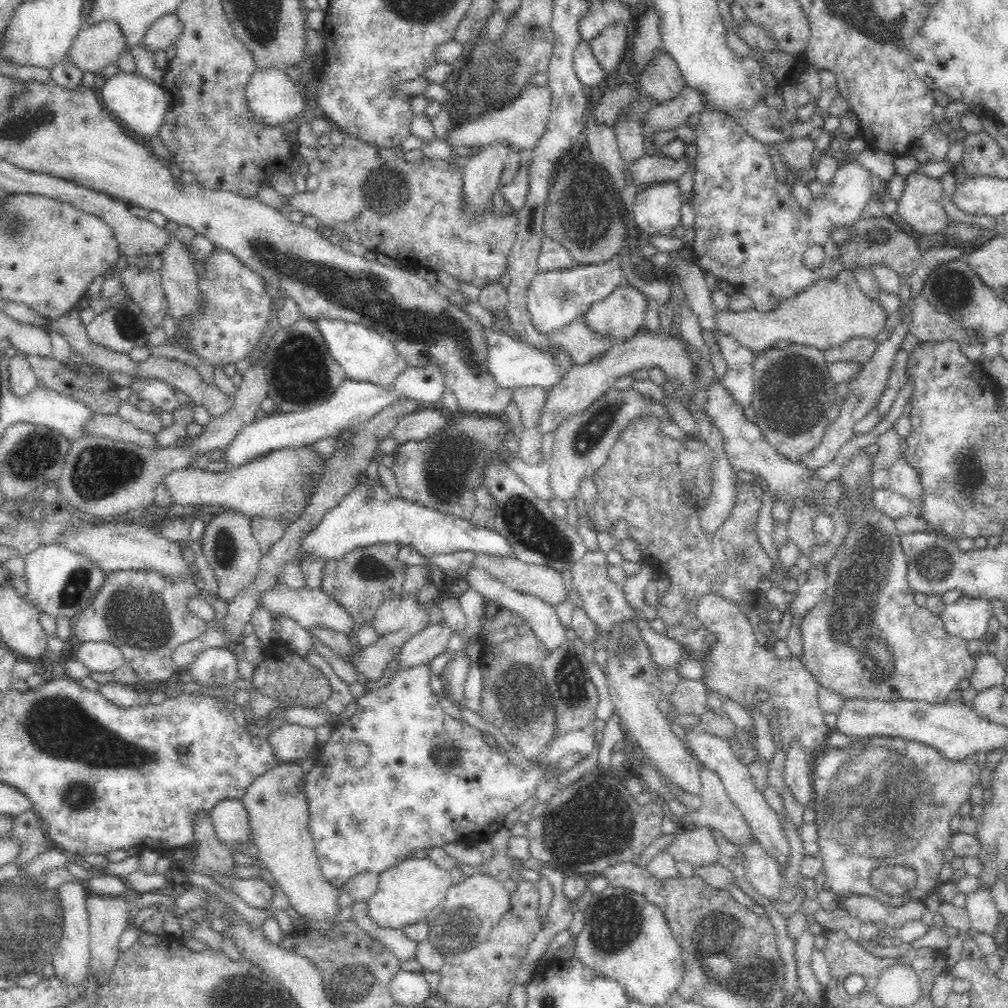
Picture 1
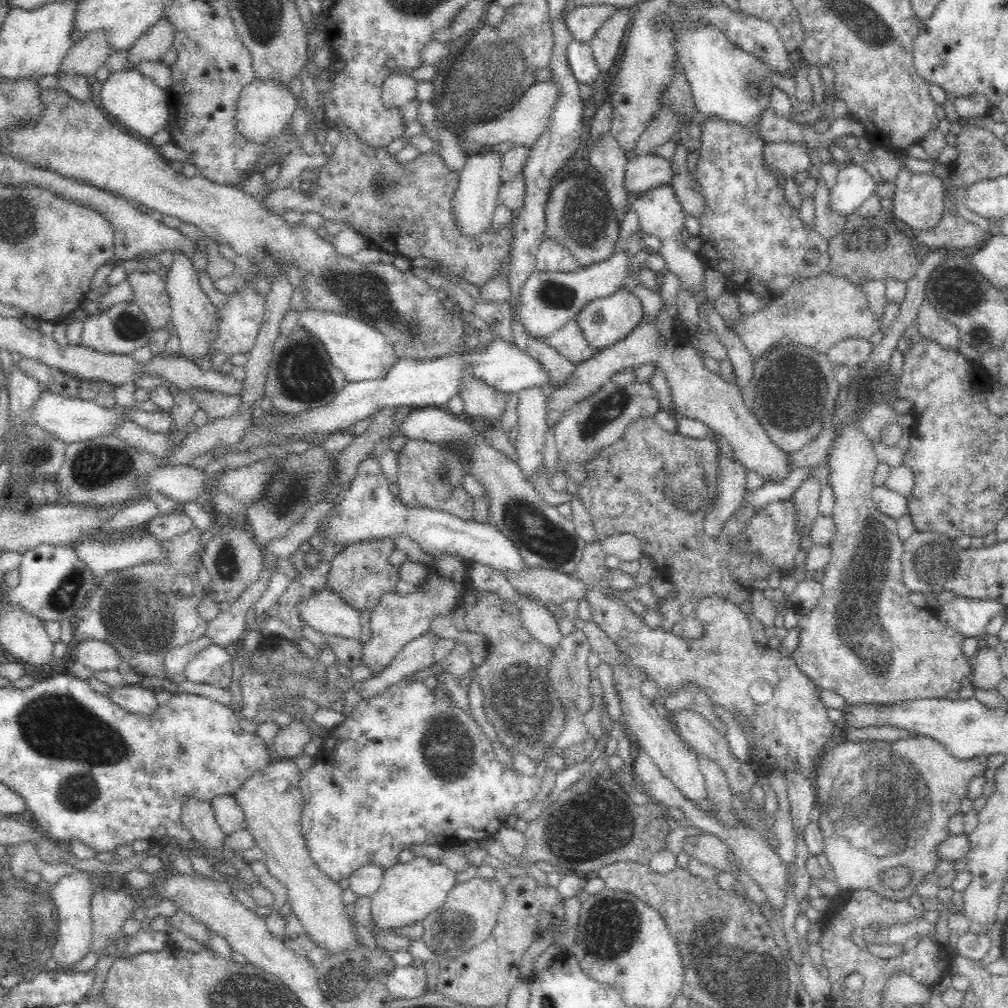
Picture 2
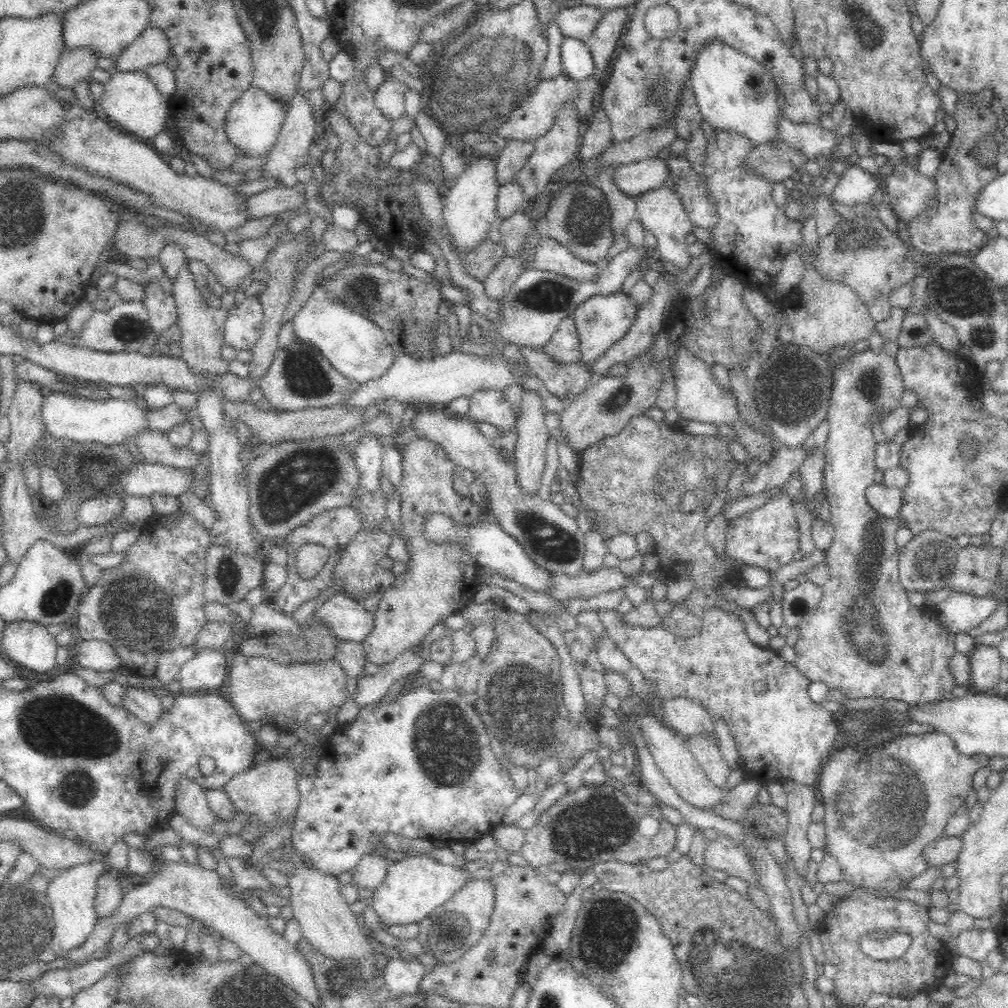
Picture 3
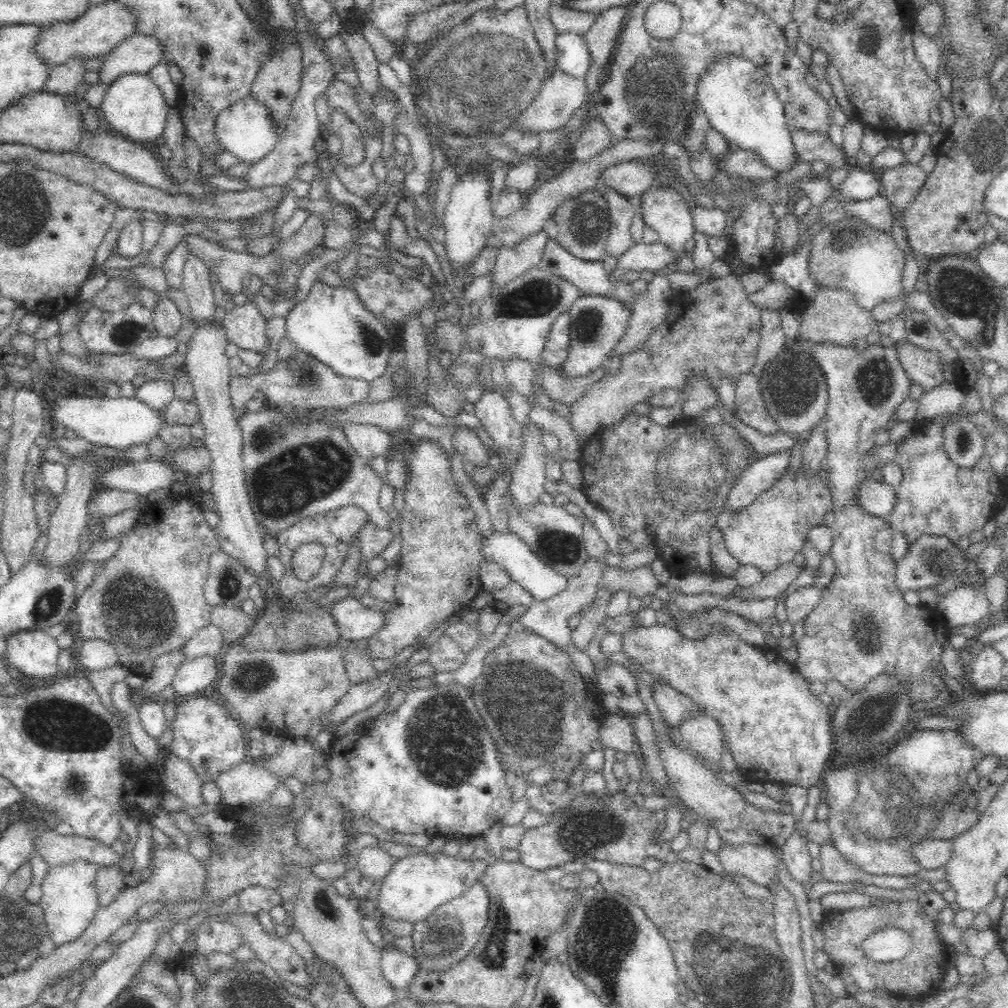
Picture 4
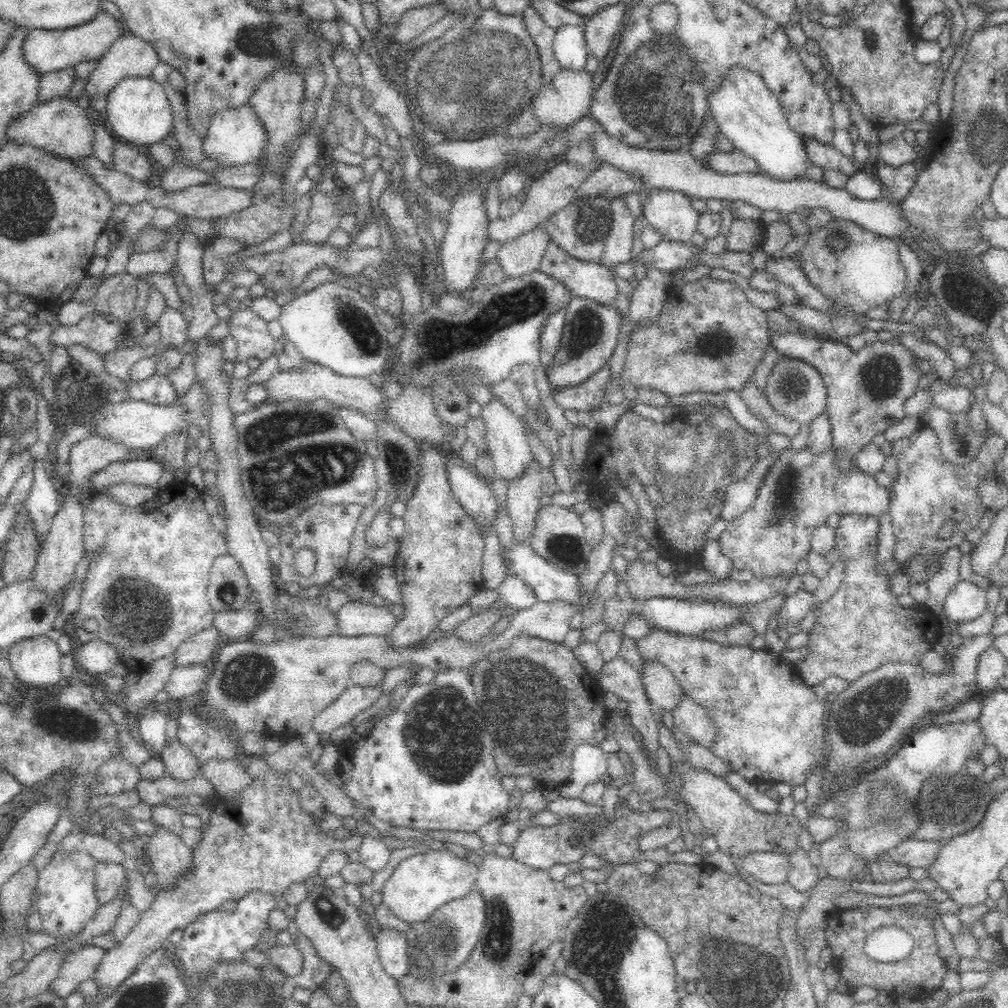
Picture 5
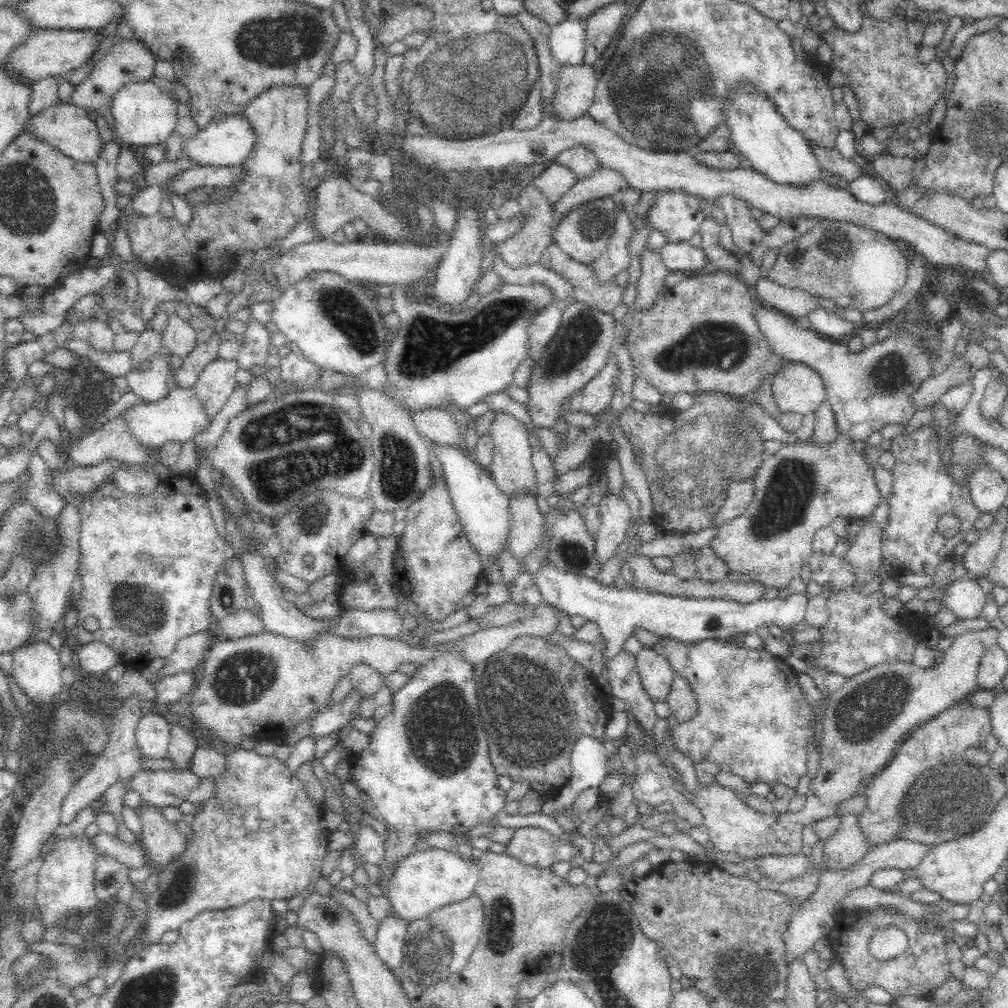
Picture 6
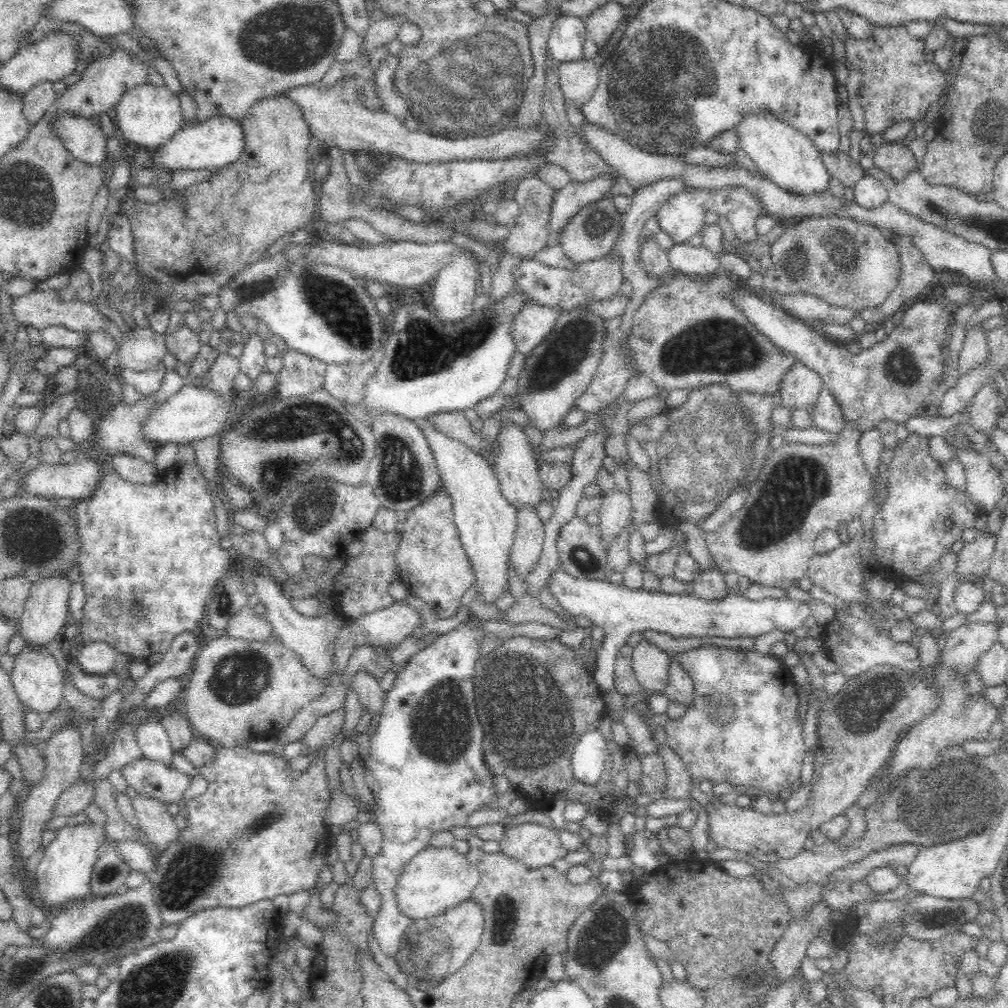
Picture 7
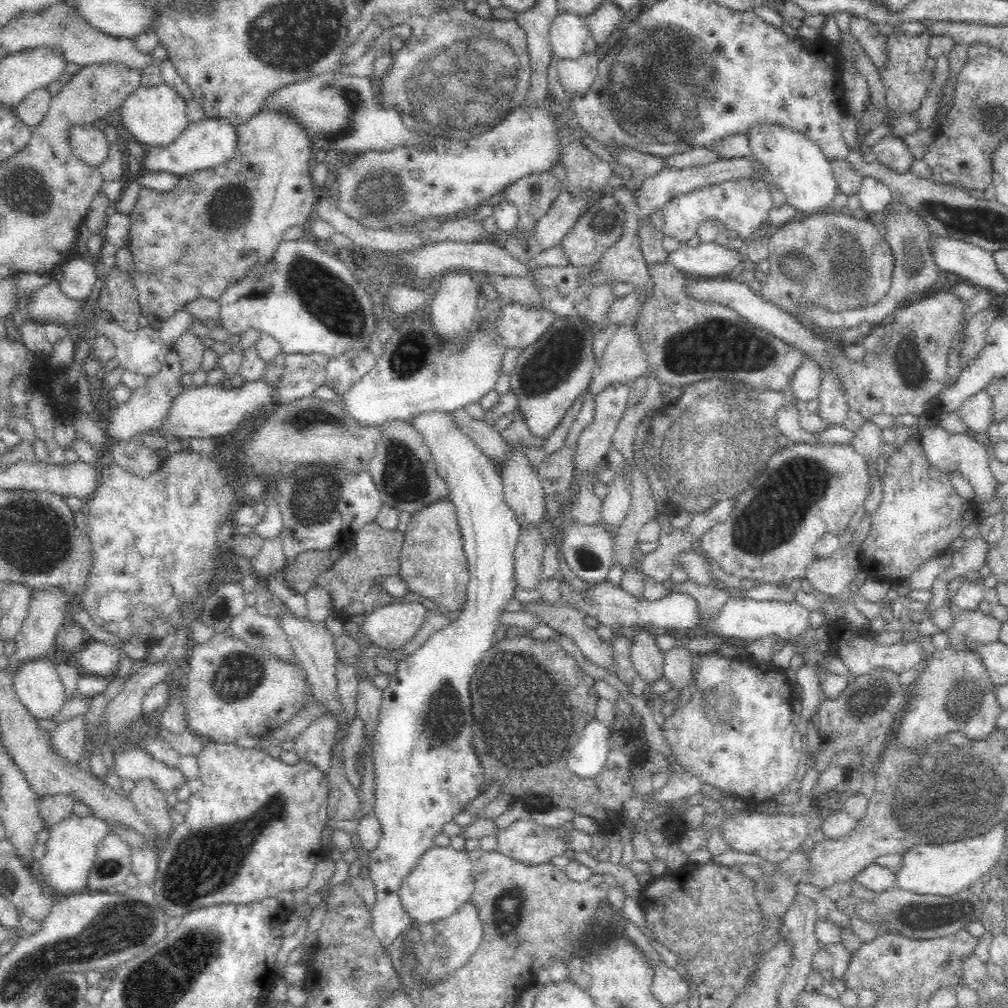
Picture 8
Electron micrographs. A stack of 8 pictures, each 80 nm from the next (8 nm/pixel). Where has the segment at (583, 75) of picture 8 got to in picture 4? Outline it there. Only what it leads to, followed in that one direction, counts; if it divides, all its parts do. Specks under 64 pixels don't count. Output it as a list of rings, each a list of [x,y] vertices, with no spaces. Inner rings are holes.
[[[557,70],[544,81],[540,92],[534,97],[528,108],[518,114],[518,118],[513,124],[518,125],[520,129],[536,131],[538,134],[562,129],[570,122],[570,118],[584,106],[586,94],[588,94],[588,88],[584,77],[574,77],[574,75]]]

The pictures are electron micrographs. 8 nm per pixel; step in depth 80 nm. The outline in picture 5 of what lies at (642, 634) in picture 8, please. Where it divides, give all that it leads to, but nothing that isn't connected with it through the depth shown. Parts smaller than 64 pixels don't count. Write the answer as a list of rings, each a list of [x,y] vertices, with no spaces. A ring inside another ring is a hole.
[[[644,660],[641,681],[654,710],[670,712],[682,694],[681,686],[664,664],[656,660]]]

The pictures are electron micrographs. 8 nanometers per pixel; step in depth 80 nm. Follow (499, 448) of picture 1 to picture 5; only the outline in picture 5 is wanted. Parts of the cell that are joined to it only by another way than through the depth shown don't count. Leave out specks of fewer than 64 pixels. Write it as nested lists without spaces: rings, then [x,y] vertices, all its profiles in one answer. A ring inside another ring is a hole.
[[[426,445],[423,450],[422,478],[403,513],[405,530],[393,562],[404,614],[386,636],[396,646],[414,644],[428,636],[453,610],[467,604],[481,585],[485,540],[452,496],[443,452]]]

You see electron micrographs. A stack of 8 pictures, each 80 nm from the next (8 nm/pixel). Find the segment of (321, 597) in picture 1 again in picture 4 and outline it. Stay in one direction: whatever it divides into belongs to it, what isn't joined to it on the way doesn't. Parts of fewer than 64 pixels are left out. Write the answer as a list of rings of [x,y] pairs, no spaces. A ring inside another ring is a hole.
[[[352,597],[330,604],[339,636],[344,640],[370,639],[386,626],[386,615],[377,606],[368,607]]]

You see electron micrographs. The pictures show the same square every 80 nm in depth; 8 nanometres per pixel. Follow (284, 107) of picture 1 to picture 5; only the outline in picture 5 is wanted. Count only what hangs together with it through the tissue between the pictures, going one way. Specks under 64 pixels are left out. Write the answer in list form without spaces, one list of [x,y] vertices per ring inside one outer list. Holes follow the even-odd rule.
[[[246,104],[240,108],[222,110],[212,117],[208,132],[202,139],[202,156],[224,166],[253,164],[262,154],[265,134],[254,111]]]

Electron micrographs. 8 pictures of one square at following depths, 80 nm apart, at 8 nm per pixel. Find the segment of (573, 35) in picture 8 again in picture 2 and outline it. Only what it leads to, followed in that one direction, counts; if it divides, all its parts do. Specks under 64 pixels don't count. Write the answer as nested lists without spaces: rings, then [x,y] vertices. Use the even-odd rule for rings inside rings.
[[[575,39],[566,47],[566,60],[570,72],[578,83],[592,85],[600,75],[595,63],[589,43],[576,41]]]

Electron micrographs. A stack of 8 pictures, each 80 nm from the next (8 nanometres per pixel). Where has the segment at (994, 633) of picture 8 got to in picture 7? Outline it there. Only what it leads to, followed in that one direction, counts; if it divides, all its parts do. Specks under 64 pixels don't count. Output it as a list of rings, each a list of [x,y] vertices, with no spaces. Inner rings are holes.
[[[971,618],[942,638],[942,662],[960,674],[976,667],[980,656],[998,643],[999,622],[976,622]]]

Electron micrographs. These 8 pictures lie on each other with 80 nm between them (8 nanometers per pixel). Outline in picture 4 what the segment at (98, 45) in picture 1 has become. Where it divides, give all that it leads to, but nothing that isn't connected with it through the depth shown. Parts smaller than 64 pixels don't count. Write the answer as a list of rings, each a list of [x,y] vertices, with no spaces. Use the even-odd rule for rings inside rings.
[[[72,58],[66,64],[47,70],[47,79],[41,91],[67,96],[75,92],[85,74],[84,58]]]

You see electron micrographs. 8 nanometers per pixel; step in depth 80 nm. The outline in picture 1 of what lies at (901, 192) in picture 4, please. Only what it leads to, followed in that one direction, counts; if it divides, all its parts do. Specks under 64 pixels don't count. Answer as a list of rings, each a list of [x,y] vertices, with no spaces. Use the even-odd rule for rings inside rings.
[[[914,173],[905,178],[895,218],[904,220],[920,234],[934,236],[950,221],[942,203],[942,184],[924,174]]]

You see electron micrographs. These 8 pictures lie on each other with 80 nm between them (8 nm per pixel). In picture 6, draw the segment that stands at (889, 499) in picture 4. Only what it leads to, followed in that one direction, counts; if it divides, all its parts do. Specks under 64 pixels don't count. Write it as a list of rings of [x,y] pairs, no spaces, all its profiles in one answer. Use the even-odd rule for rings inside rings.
[[[839,434],[838,438],[834,442],[828,444],[814,444],[812,442],[799,444],[786,444],[782,445],[780,450],[772,456],[765,457],[762,462],[756,476],[753,478],[753,499],[750,502],[748,508],[744,510],[744,514],[734,518],[731,522],[725,523],[720,526],[720,530],[708,541],[707,547],[712,550],[712,552],[724,561],[725,566],[730,573],[736,572],[743,576],[748,574],[751,581],[756,581],[768,588],[782,589],[788,586],[788,582],[792,582],[794,578],[800,577],[800,570],[802,566],[807,564],[808,559],[813,553],[813,538],[816,532],[824,529],[825,527],[830,527],[834,518],[844,517],[846,520],[860,520],[862,518],[871,518],[874,510],[883,501],[880,491],[874,482],[874,471],[866,465],[864,454],[861,450],[861,446],[855,443],[855,440]]]

